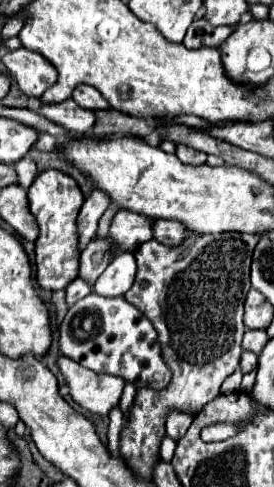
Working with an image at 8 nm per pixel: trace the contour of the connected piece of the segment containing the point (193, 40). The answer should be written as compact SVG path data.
M195 19L191 27L187 29L187 35L183 39L183 45L187 49L199 49L199 47L219 47L229 35L231 27L213 27L205 19Z

